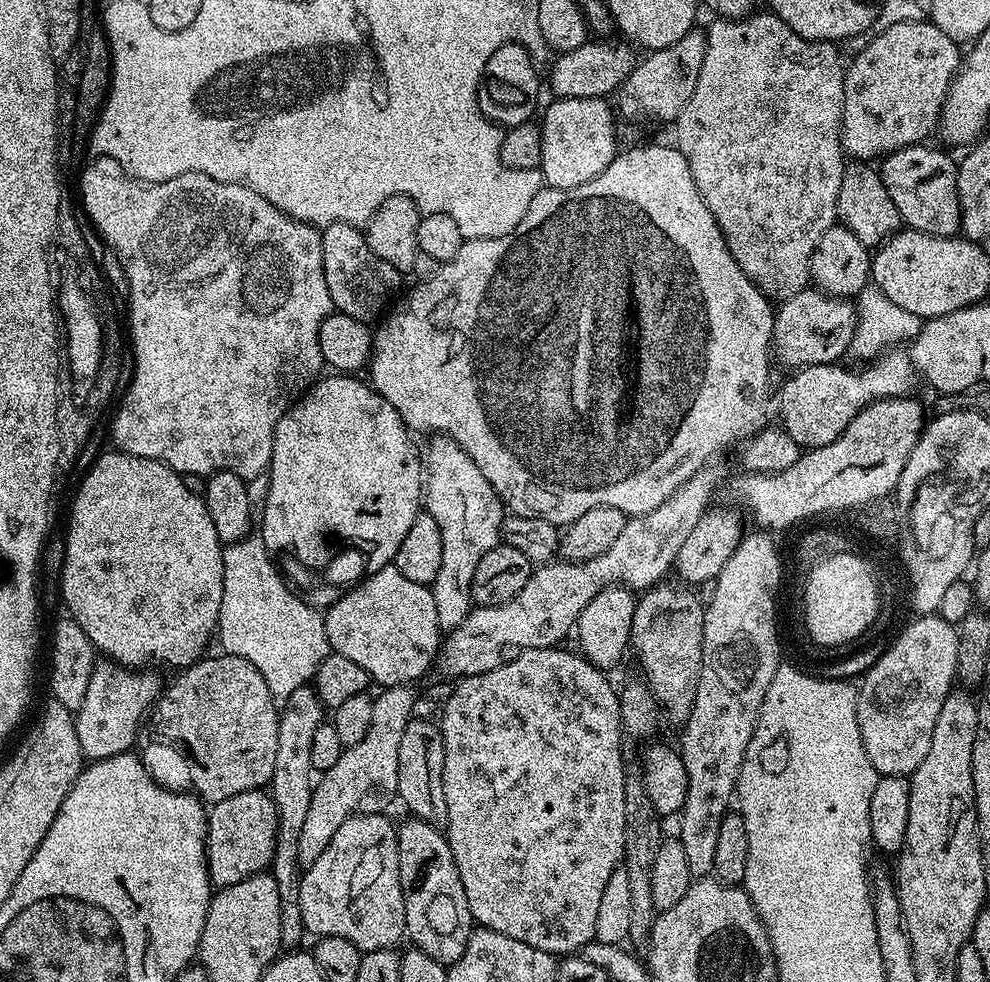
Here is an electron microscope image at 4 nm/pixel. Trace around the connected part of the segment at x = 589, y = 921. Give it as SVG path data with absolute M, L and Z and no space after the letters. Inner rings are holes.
M564 646L530 648L521 652L512 661L506 662L505 665L498 666L497 669L488 670L482 674L474 674L473 676L465 676L455 685L457 688L449 694L448 701L442 704L442 711L438 716L438 727L442 734L442 746L444 747L442 794L446 798L446 814L448 815L446 837L450 850L453 851L454 862L458 866L458 874L462 878L466 902L470 906L470 914L473 921L481 928L498 930L510 938L518 938L518 942L526 942L538 950L546 950L553 954L572 954L577 950L583 949L585 944L592 943L594 939L594 922L598 919L598 905L602 898L602 893L606 890L606 882L610 882L610 874L614 874L614 870L621 867L624 858L624 843L626 842L626 782L624 781L626 769L624 769L624 752L620 749L620 736L622 737L620 697L617 689L615 687L612 689L611 682L604 677L607 676L605 669L596 668L590 661L585 660L583 656L575 651L572 652L567 652Z

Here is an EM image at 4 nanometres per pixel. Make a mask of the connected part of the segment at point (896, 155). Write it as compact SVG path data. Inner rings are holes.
M921 142L919 144L911 144L909 148L903 148L897 152L891 152L889 156L883 157L879 161L878 171L882 178L882 186L886 186L886 191L890 193L890 199L894 202L894 206L898 206L898 214L900 215L901 221L907 227L918 230L919 232L925 232L931 236L956 236L960 232L960 203L958 202L958 186L956 185L956 169L957 165L954 160L951 160L948 156L943 156L936 148L927 148L927 143Z

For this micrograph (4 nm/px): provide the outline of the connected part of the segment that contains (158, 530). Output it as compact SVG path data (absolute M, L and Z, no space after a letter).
M111 450L112 452L104 452L92 464L92 469L84 476L84 481L80 484L80 489L76 492L76 497L72 500L72 513L68 516L68 536L63 537L64 542L64 567L58 573L60 579L60 592L64 595L64 604L68 607L67 615L74 621L78 622L78 626L82 626L82 630L86 630L86 638L90 638L92 647L96 649L101 657L107 658L115 663L121 664L124 668L133 670L143 669L145 666L156 666L152 664L165 664L168 668L176 668L175 670L183 670L191 664L196 663L205 655L204 647L208 644L208 639L213 639L214 633L217 631L220 622L220 611L222 610L222 578L224 577L224 548L218 538L218 530L214 530L214 518L210 518L210 514L204 505L204 497L199 492L191 492L186 488L183 481L183 475L175 472L172 468L167 468L162 462L151 460L150 458L138 458L131 456L119 450Z

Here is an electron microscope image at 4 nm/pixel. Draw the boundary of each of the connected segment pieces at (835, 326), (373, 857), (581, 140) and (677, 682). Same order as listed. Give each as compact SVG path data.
M807 288L783 301L775 311L772 331L772 352L777 360L790 370L809 368L810 365L837 363L849 351L857 313L853 303L825 293L817 288Z
M368 813L365 816L347 818L330 838L326 850L318 860L306 868L300 878L300 905L302 922L313 937L333 936L346 938L361 953L382 951L383 948L395 949L399 940L405 939L404 895L398 874L397 825L387 820L387 815Z
M599 96L565 100L556 98L551 102L553 104L544 112L544 120L539 121L542 134L540 173L547 187L577 188L598 178L598 174L602 174L602 170L606 170L606 166L610 166L616 157L617 117L613 105Z
M660 582L637 599L632 623L631 651L644 671L643 679L660 706L665 721L683 726L690 718L702 668L705 604L691 587Z

